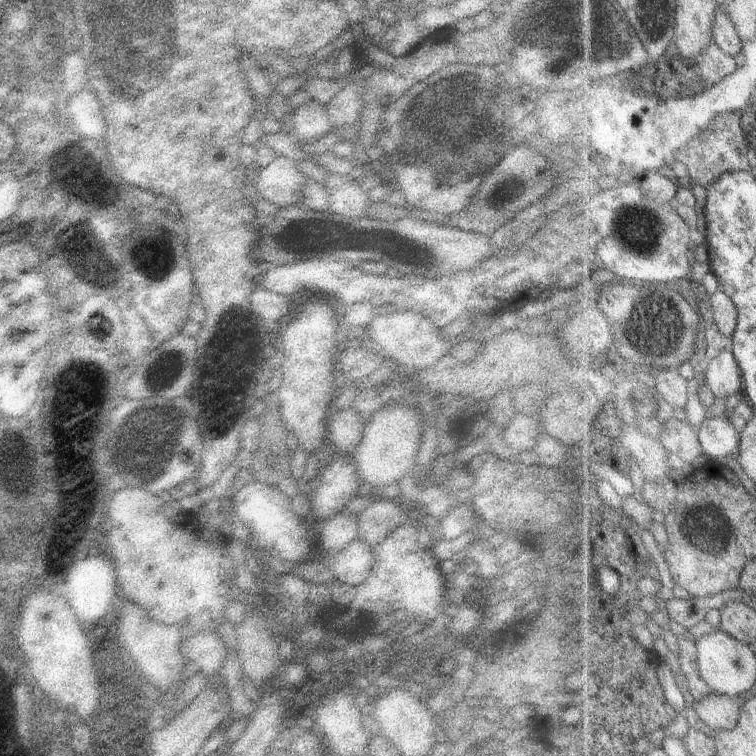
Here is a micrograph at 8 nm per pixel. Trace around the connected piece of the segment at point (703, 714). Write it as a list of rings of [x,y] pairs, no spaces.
[[[714,693],[700,702],[694,702],[694,709],[702,721],[714,732],[734,730],[739,723],[745,696],[738,699],[730,695]]]

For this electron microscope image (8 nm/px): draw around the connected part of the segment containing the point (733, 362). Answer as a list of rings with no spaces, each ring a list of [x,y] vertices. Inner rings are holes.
[[[732,347],[722,351],[714,360],[705,362],[707,385],[717,398],[729,398],[744,392],[744,373]]]

